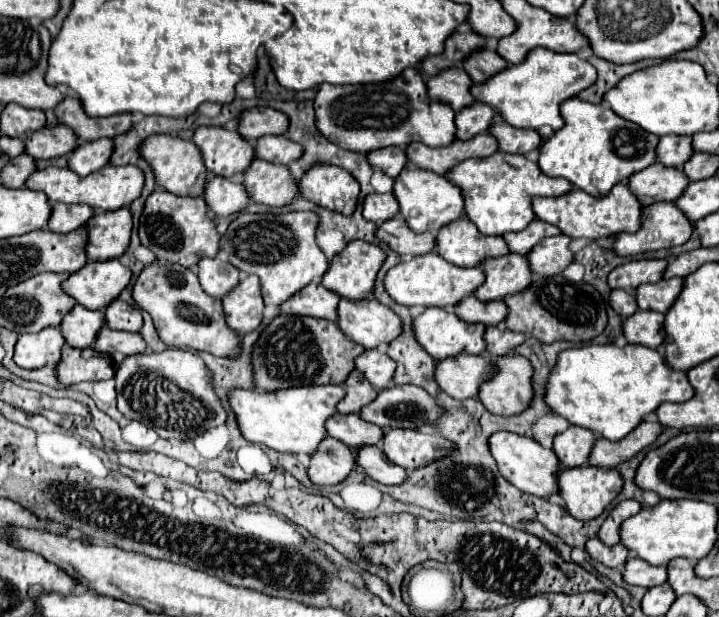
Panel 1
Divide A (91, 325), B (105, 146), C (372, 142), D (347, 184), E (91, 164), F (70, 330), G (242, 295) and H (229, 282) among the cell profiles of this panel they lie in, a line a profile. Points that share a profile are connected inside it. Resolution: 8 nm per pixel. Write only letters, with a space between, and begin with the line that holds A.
A F
B E
C
D
G
H

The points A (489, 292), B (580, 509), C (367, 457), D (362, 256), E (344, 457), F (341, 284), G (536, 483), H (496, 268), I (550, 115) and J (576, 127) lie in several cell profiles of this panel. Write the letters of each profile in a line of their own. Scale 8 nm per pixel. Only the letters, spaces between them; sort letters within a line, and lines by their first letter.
A H
B
C
D F
E
G
I
J

